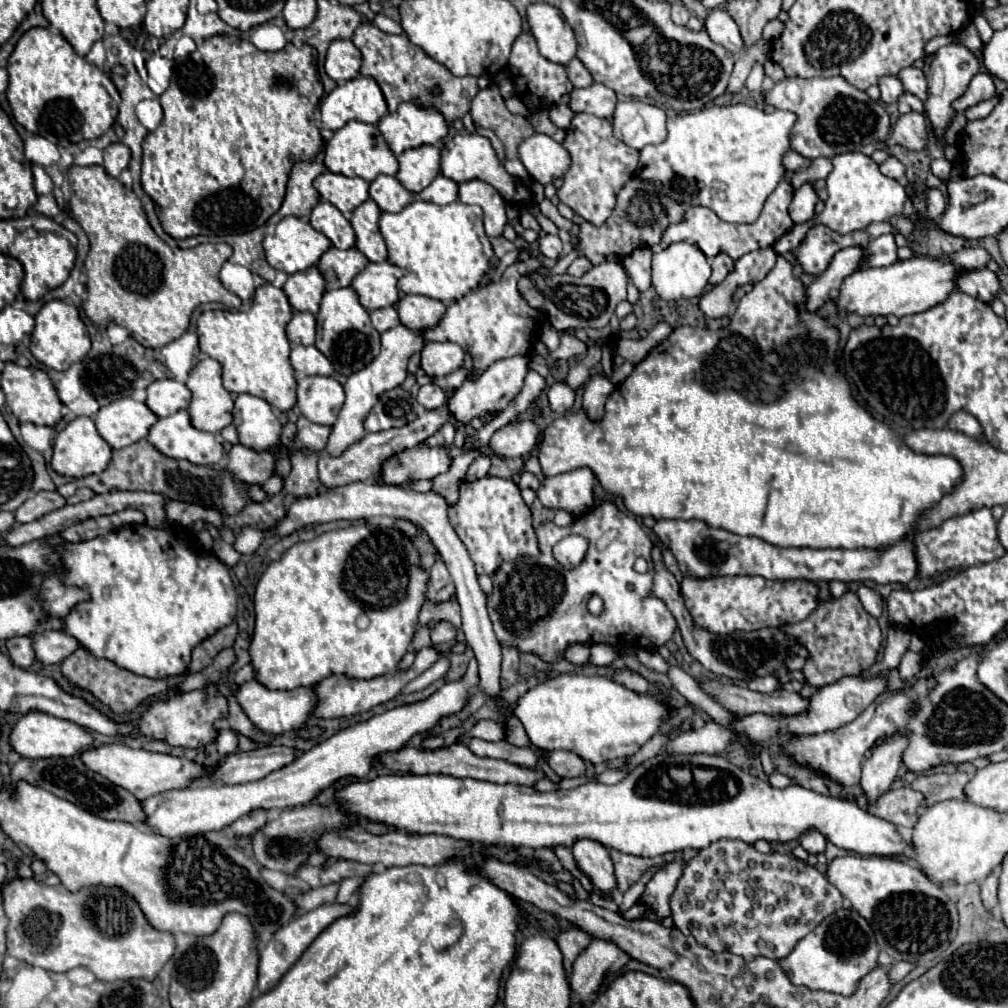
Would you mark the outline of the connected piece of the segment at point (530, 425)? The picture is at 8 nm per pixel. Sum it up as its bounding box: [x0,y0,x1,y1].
[490,420,538,456]

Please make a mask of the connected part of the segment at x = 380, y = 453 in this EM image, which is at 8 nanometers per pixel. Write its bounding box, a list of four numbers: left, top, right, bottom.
[317,405,452,488]

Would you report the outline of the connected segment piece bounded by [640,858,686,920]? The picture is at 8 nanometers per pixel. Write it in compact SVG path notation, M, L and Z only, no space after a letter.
M678 858L678 860L672 860L670 864L666 864L662 870L658 870L654 874L654 878L646 884L646 890L644 894L640 896L642 902L650 904L652 910L646 914L646 918L650 920L658 920L658 918L664 918L664 916L670 916L670 906L668 906L668 898L670 894L674 892L674 886L682 874L686 866L686 860L684 858Z

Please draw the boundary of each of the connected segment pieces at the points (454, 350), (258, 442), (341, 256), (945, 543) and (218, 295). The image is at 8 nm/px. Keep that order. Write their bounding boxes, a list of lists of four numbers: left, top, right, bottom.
[[420,342,464,376],[234,394,282,450],[316,248,368,288],[538,256,1006,578],[68,166,242,348]]

